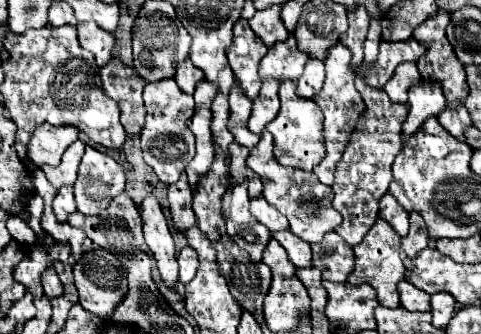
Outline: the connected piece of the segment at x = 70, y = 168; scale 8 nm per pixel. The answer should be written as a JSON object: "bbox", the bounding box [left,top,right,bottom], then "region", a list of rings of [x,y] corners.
{"bbox":[42,140,84,188],"region":[[[76,140],[74,144],[68,146],[68,150],[62,156],[62,162],[58,166],[42,166],[48,182],[54,188],[62,188],[62,186],[74,186],[76,180],[76,172],[78,172],[78,164],[84,156],[84,142]]]}

